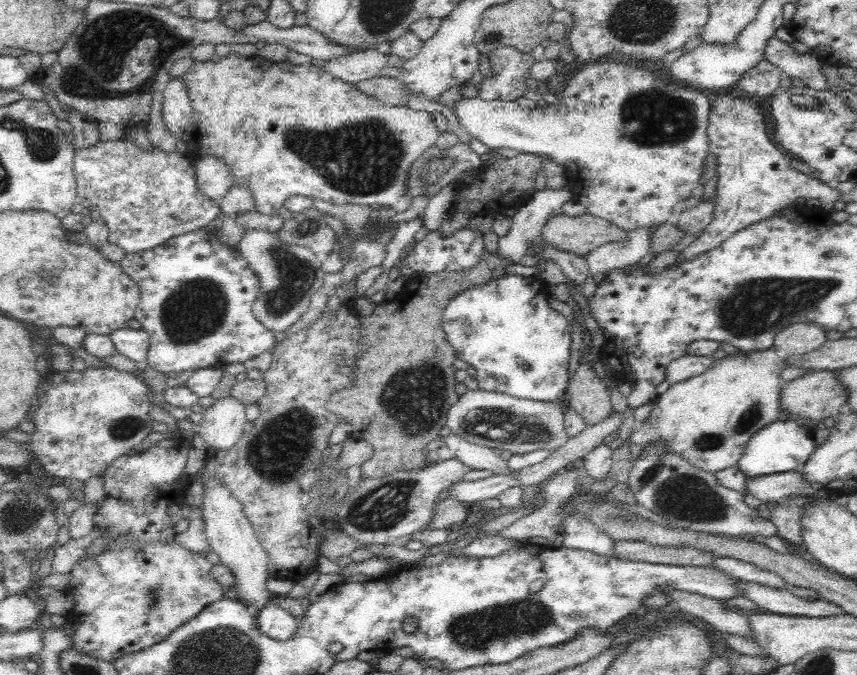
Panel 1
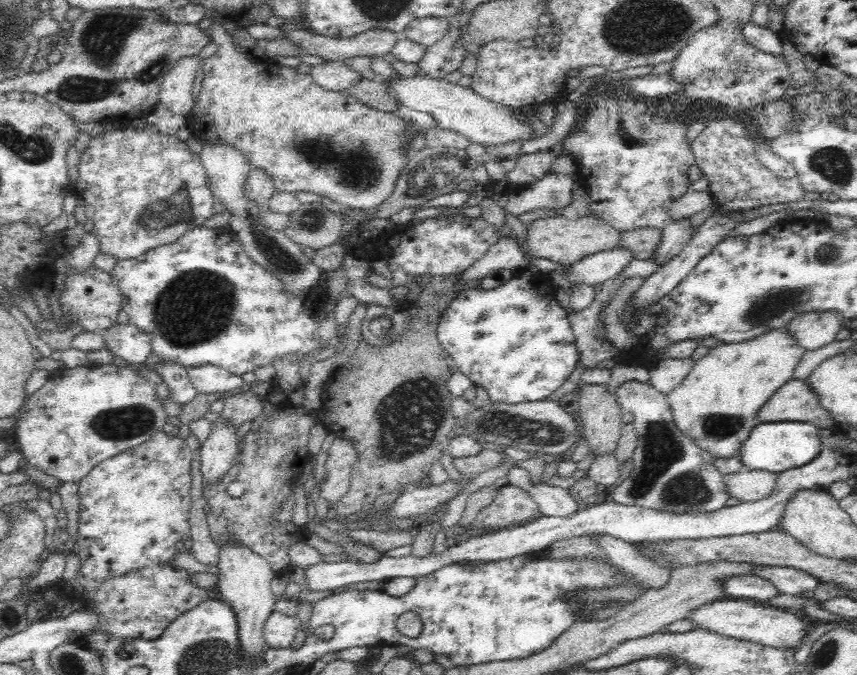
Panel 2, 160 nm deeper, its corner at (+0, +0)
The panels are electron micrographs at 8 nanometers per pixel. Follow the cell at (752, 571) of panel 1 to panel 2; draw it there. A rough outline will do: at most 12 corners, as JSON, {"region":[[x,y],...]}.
{"region":[[792,566],[760,567],[755,575],[782,594],[805,594],[822,583]]}

